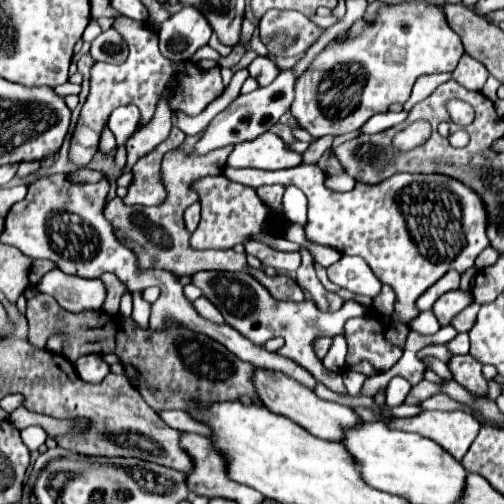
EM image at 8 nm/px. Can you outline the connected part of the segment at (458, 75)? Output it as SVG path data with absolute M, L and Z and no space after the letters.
M463 55L455 71L451 73L451 79L455 79L455 83L463 85L469 91L481 91L487 77L489 77L487 69L469 55Z

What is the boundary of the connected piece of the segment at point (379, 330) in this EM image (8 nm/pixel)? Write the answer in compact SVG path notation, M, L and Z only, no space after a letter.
M377 313L349 319L345 325L345 331L347 331L347 343L349 343L347 365L369 361L373 369L377 369L379 373L385 373L403 355L403 351L397 345L387 341L385 337L387 327L383 325L381 317L377 317Z

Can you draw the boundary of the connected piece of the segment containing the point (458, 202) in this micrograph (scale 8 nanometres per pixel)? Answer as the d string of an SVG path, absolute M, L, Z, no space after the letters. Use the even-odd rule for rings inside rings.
M297 165L281 171L227 167L223 175L229 181L253 189L275 183L299 187L309 201L305 225L307 241L329 245L345 255L363 257L375 277L389 285L397 299L401 299L401 309L395 309L395 319L403 325L419 315L415 303L435 281L449 269L465 273L473 267L477 255L489 247L485 233L487 213L481 199L463 183L445 175L397 173L377 185L357 183L347 193L329 191L323 185L323 171L317 165ZM405 219L415 219L415 239Z

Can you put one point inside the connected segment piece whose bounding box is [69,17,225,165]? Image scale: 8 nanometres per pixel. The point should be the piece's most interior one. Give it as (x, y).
(146, 76)

